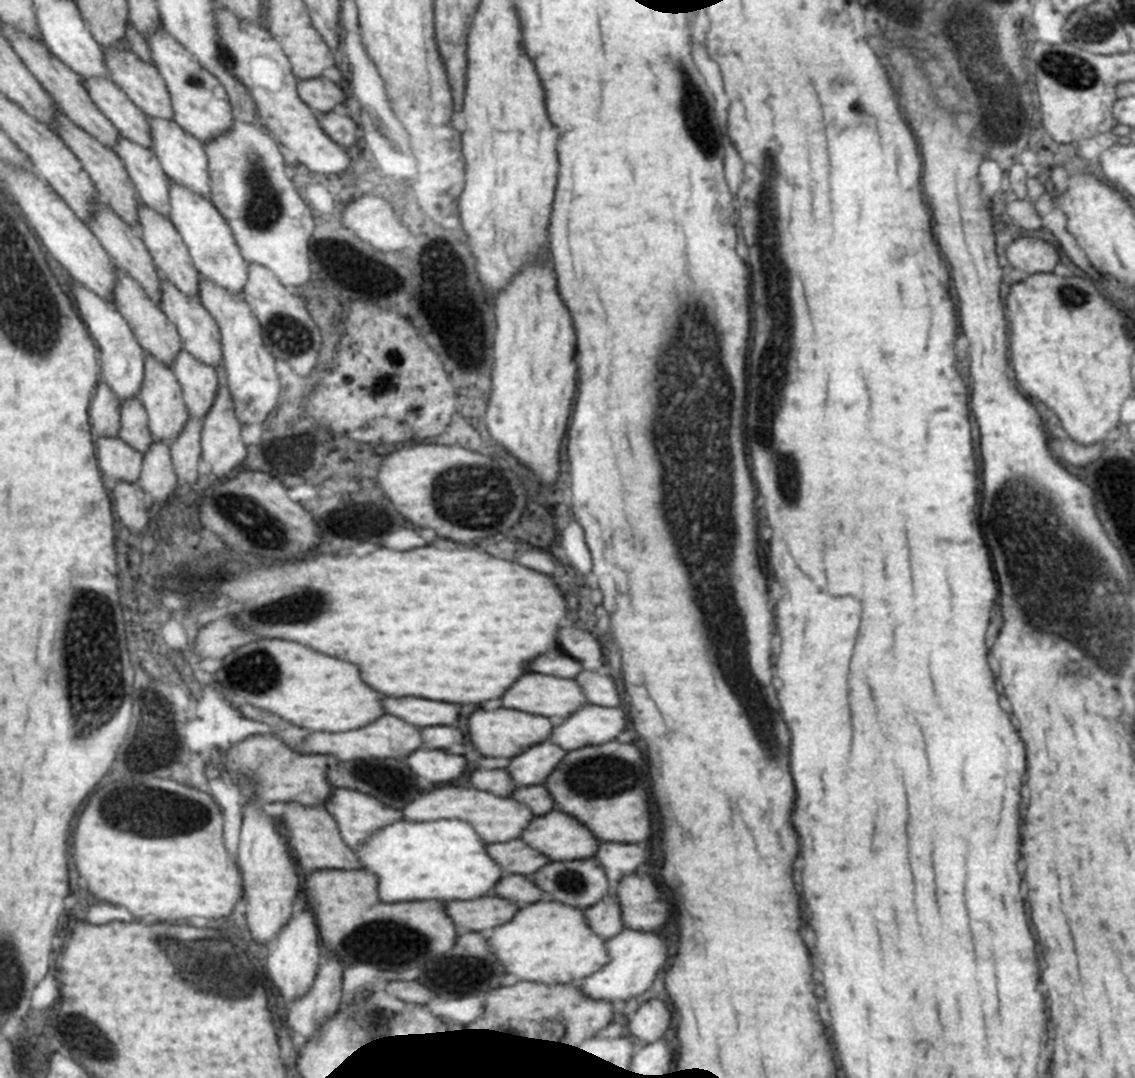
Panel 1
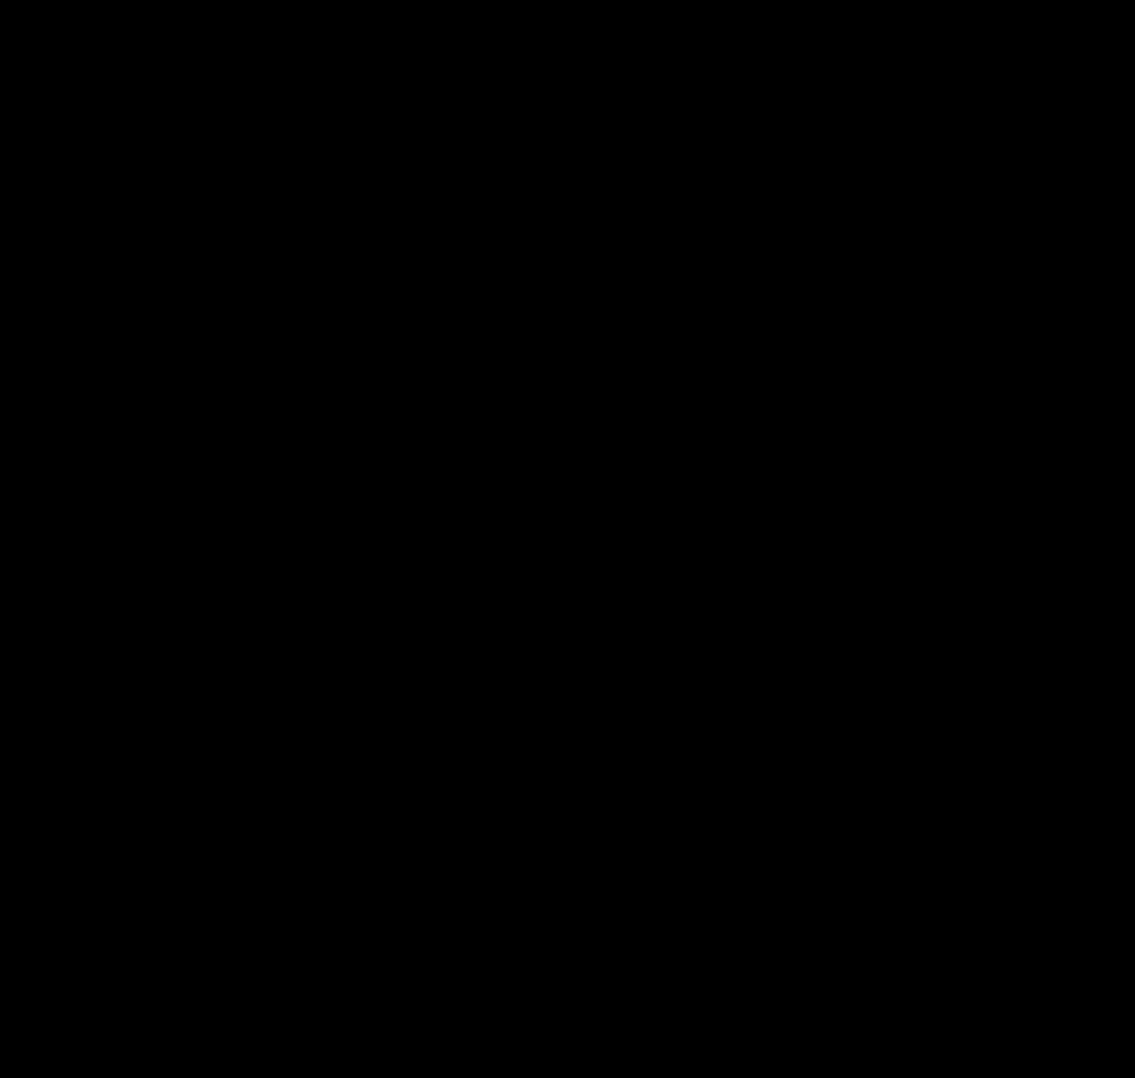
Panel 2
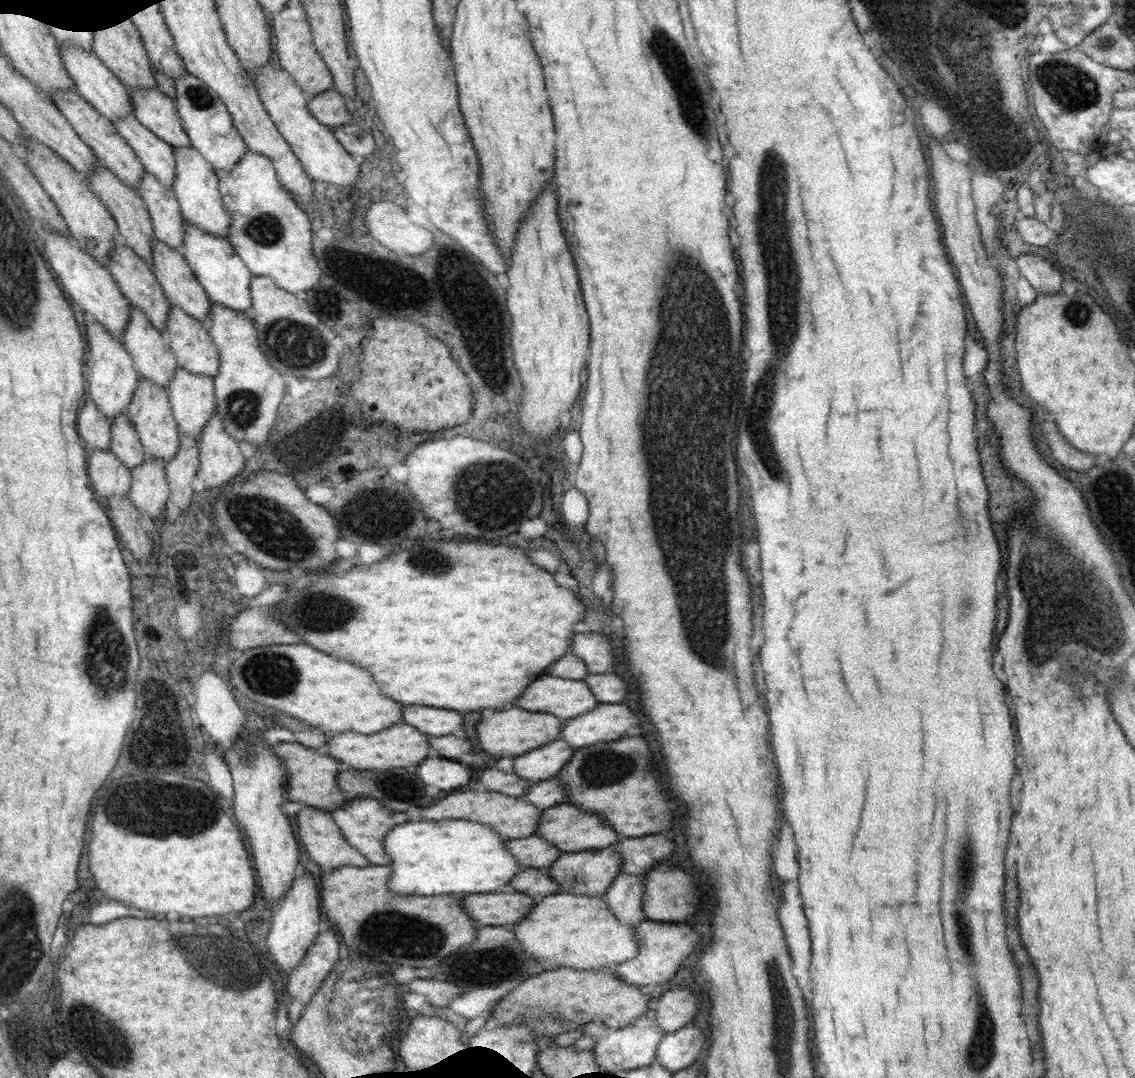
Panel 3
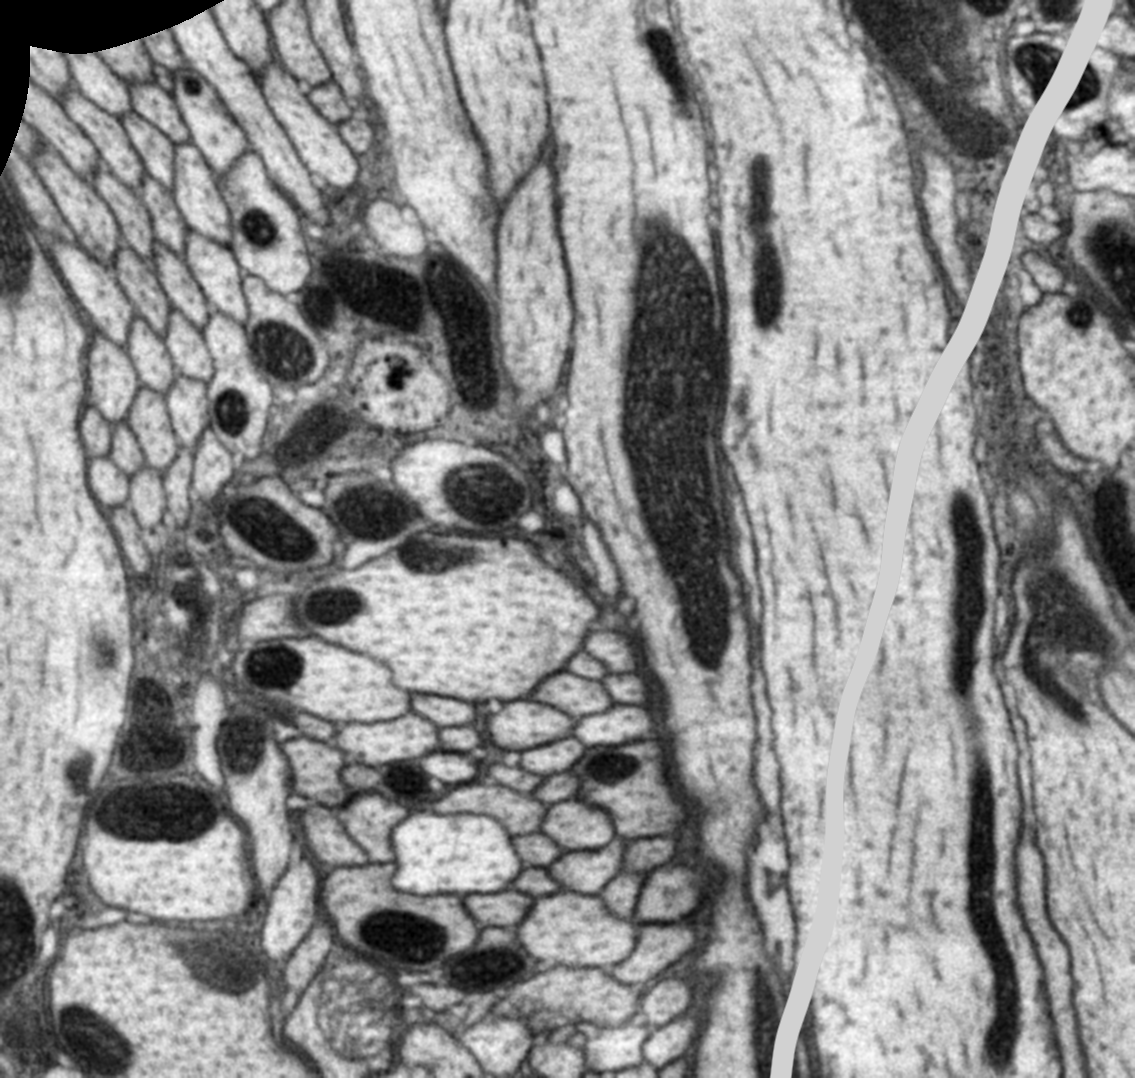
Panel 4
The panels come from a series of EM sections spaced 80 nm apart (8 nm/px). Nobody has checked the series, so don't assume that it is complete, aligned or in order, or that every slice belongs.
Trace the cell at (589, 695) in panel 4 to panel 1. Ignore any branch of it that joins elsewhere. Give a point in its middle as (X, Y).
(540, 694)

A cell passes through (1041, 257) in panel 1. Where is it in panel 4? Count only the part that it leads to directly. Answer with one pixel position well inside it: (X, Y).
(1048, 276)

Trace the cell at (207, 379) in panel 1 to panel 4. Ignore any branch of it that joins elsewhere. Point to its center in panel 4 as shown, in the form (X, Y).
(186, 400)

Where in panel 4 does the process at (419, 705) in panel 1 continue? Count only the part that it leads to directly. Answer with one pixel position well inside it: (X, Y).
(444, 712)

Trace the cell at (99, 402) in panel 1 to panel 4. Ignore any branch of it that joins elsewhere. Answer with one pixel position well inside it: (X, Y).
(95, 431)

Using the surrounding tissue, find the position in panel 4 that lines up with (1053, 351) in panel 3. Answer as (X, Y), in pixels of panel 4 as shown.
(1056, 347)

